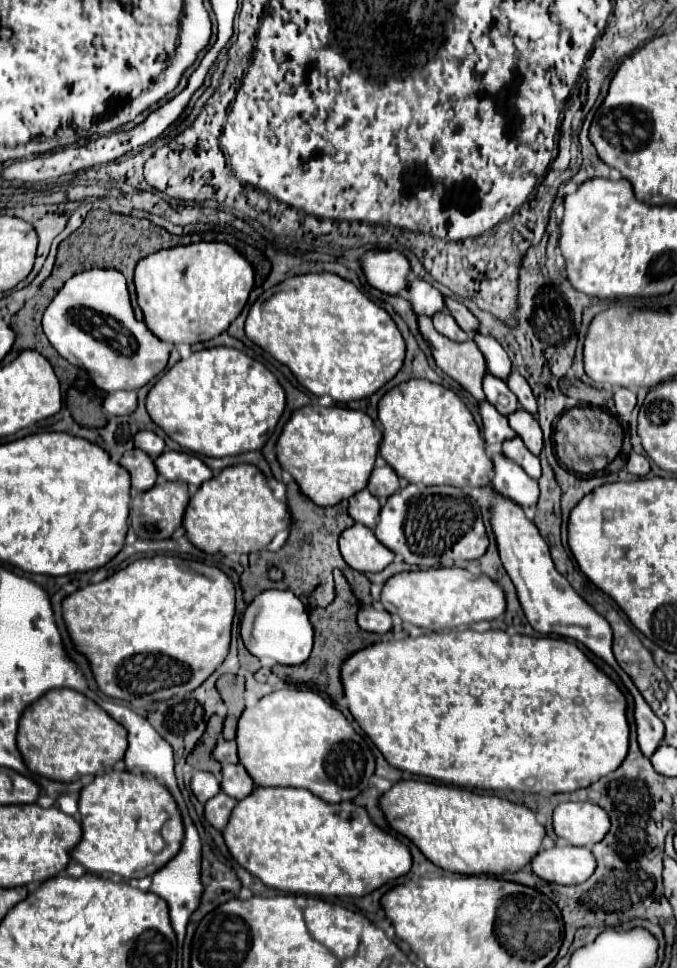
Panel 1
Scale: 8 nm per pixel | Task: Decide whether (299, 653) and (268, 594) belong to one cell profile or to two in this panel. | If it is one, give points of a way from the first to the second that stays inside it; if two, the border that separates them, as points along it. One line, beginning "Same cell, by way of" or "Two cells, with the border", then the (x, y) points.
Same cell, by way of (294, 646)

